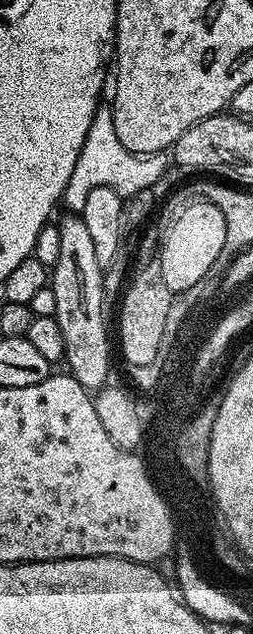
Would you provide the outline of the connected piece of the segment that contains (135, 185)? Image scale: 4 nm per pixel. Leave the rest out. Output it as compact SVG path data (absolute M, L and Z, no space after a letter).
M98 104L95 119L91 119L91 127L87 127L87 139L83 139L83 151L79 151L79 159L75 159L75 171L71 171L71 179L67 179L62 202L70 214L80 215L83 203L87 203L87 191L95 187L111 187L111 191L118 193L122 199L135 195L139 191L147 191L157 187L161 176L171 166L168 152L136 153L127 151L115 135L113 111L108 104Z

